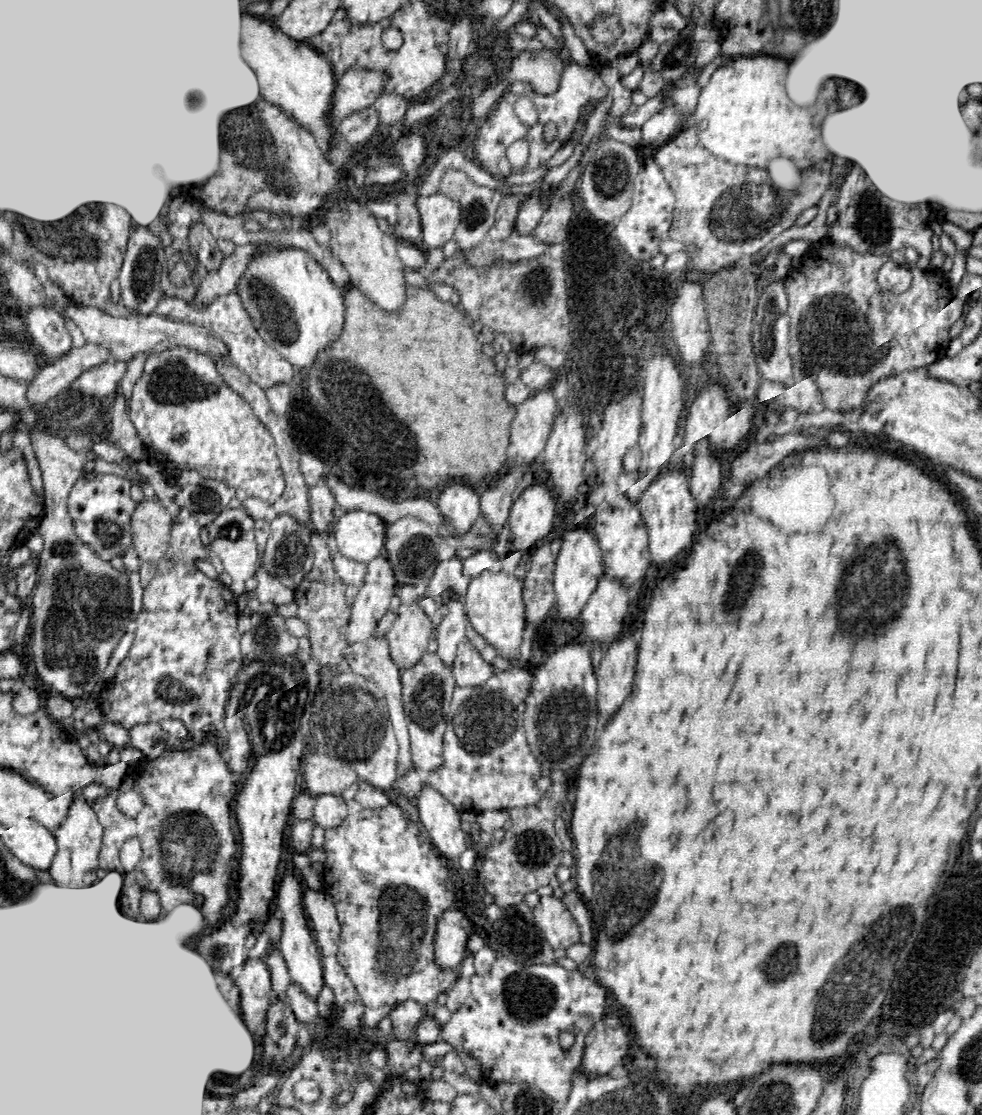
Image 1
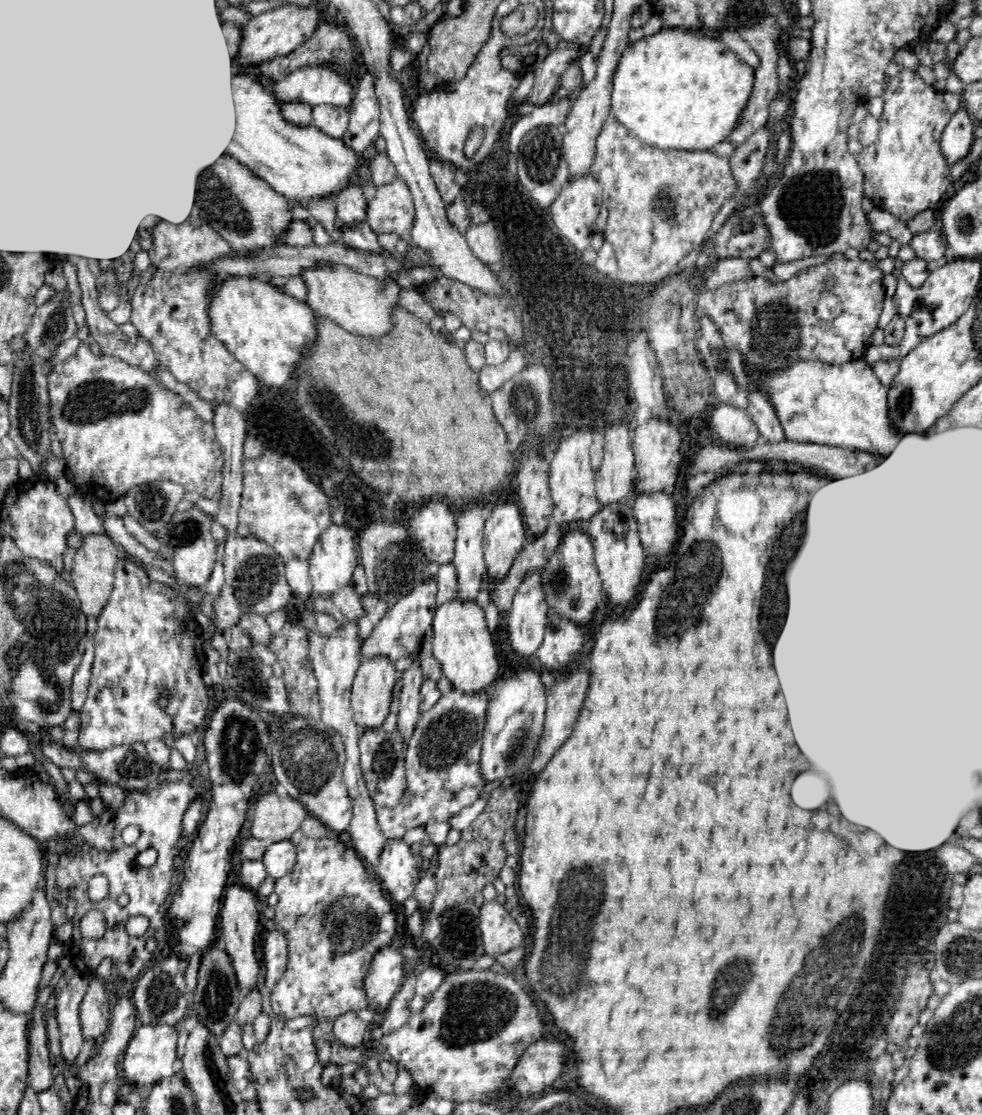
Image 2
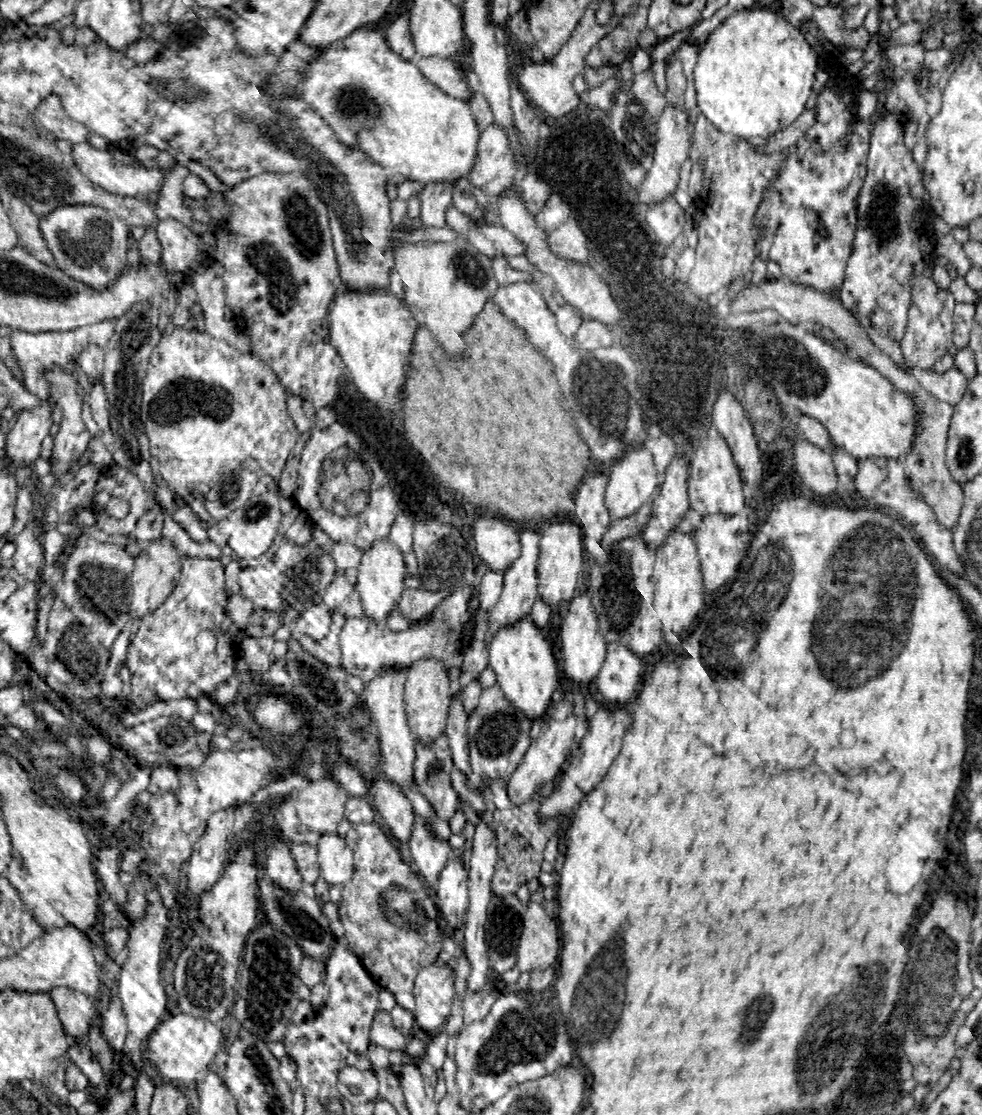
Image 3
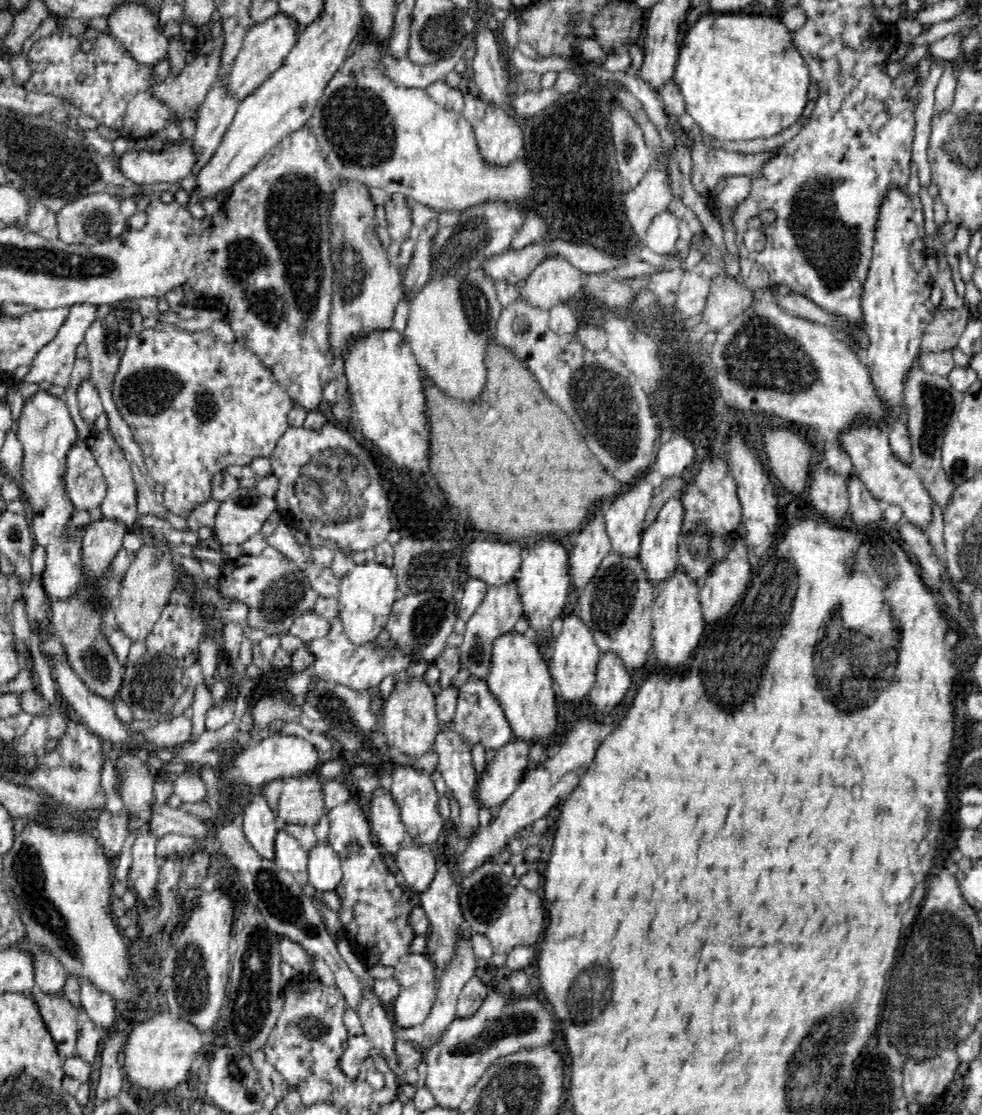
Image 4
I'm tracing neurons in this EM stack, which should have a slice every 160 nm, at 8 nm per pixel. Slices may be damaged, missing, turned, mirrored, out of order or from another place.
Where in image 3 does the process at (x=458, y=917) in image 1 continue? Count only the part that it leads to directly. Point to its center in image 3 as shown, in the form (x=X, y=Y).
(x=433, y=993)

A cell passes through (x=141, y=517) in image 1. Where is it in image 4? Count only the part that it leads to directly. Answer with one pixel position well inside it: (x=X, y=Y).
(x=147, y=585)

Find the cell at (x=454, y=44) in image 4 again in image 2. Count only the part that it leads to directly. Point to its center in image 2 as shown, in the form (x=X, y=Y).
(x=314, y=85)

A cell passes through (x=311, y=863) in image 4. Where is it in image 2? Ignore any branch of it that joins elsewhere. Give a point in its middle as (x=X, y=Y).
(x=279, y=858)

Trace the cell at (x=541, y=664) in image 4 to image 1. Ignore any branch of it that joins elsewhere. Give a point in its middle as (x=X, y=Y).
(x=494, y=604)

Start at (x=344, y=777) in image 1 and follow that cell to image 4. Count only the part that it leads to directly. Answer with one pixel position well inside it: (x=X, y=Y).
(x=302, y=801)

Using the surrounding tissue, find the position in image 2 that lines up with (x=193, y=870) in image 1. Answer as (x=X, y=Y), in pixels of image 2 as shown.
(x=143, y=914)

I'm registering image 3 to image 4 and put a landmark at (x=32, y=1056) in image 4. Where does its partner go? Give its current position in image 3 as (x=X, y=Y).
(x=39, y=1061)

